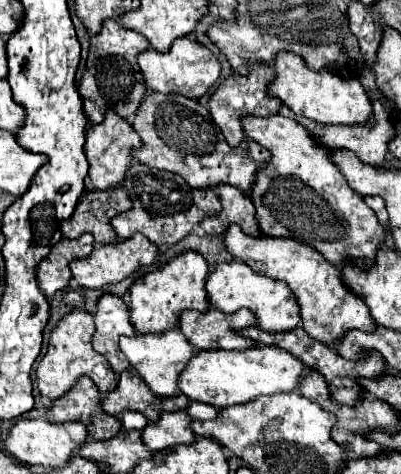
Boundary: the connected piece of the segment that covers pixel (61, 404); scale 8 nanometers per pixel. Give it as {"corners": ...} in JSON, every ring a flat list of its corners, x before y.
{"corners":[[79,377,67,395,51,403,47,415,51,423,81,421,91,439,111,439,111,435,115,435,115,431,121,427,119,419,101,409,101,393,89,377]]}

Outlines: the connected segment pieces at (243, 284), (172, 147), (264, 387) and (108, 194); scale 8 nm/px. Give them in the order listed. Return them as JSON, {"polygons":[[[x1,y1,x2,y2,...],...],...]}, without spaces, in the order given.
{"polygons":[[[243,261,219,263,215,269,209,271,205,289,209,295,211,307,223,313,235,313,237,309,245,307,253,311,257,319,257,327,263,331,289,331,299,325,299,305,295,303,291,289,285,283,277,283,271,277,255,275,251,267,247,267]],[[149,93,141,101,133,121,133,129,139,133,143,145,133,149,131,155,133,159,153,169,163,169,181,175,191,187,211,187,219,183,229,183,247,193,251,189,251,183,255,181,255,171,263,167,263,163,267,163,269,151,265,151,265,147,251,139,241,141,239,147,229,147,223,133,213,123,205,103,205,99,197,101,177,93]],[[257,345,241,351,205,349,195,353,177,377,177,387,191,401,201,401,217,409,247,403,257,395,289,393,299,389,299,379,307,373,307,367,281,347]],[[119,187,113,189,89,189,83,191,79,205,71,219,65,219,61,223,63,237,79,237,81,233,89,231,95,237,97,245,107,245,115,241,115,233,111,231,111,225,107,219,111,215,131,209,131,201,127,199,125,191]]]}

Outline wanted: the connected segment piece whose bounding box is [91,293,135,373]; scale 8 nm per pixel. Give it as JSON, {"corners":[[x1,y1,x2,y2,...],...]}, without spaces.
{"corners":[[103,293,97,301,95,333,91,337,91,343,95,351,99,351,111,363,115,373,129,369,129,365,125,365,125,355,121,355,117,347,121,335,135,335,135,327,129,321,127,305,121,297]]}

